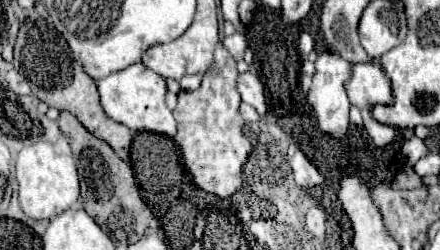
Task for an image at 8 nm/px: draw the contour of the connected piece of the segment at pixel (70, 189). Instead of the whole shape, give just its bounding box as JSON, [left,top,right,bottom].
[16,142,79,220]

